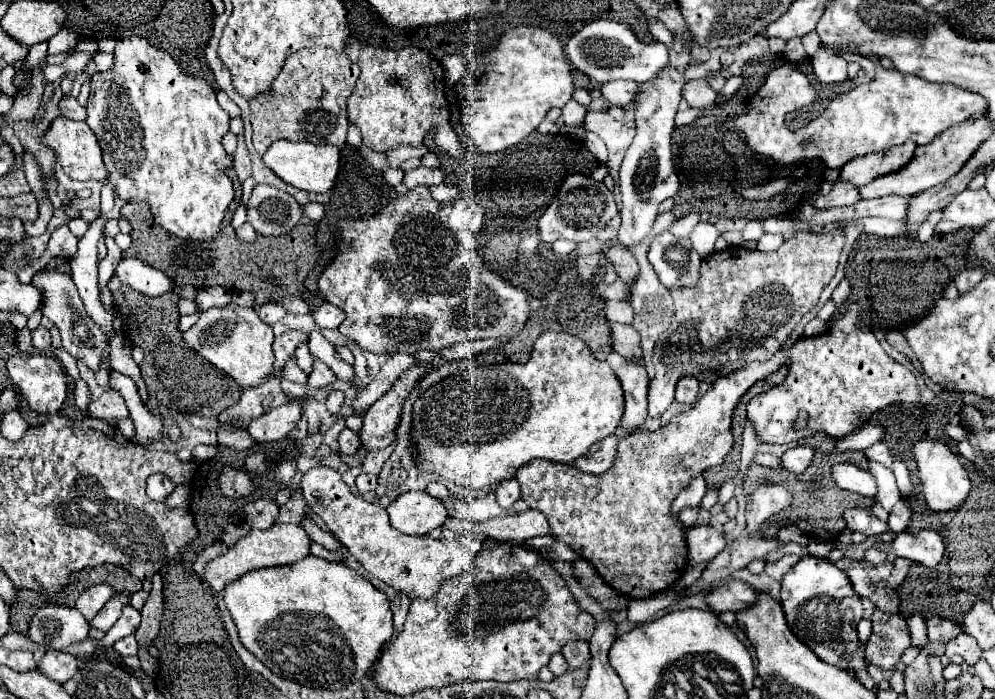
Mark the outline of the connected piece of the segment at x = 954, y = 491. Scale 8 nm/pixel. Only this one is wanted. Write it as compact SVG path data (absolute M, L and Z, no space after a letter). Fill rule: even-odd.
M922 438L914 444L914 460L918 464L918 472L920 472L920 482L924 488L924 498L930 510L954 510L958 508L964 498L968 496L972 482L968 478L968 472L964 470L964 466L960 464L958 456L950 452L948 446L944 446L938 440L930 440L930 438Z

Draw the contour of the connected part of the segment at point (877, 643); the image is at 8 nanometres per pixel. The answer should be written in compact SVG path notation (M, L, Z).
M880 610L872 616L872 636L865 649L866 662L883 669L893 669L910 646L910 632L900 614L884 614Z

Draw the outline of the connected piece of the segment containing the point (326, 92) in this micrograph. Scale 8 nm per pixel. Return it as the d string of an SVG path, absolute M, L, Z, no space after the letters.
M312 46L298 50L288 56L282 72L272 84L272 92L266 96L258 96L256 100L250 102L250 122L252 122L252 142L258 154L264 154L268 146L276 140L290 140L290 142L312 142L312 144L334 144L338 148L346 146L346 134L348 134L348 114L346 114L346 100L356 88L358 80L358 64L348 60L344 54L332 50L332 48L322 48L322 46Z

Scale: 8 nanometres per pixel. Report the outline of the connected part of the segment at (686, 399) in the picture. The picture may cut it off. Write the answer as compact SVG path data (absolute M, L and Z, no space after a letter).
M684 376L676 384L676 402L692 406L698 400L698 380L692 376Z

